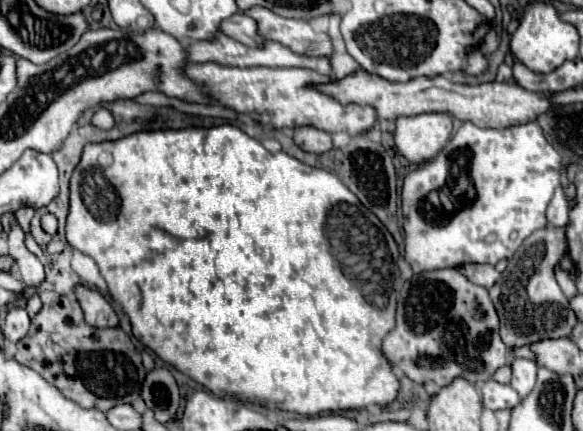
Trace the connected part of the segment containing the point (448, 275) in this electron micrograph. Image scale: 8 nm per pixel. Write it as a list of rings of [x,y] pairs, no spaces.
[[[458,269],[426,271],[402,285],[396,327],[384,337],[382,351],[416,383],[434,381],[446,387],[454,377],[480,383],[492,379],[496,369],[508,361],[498,327],[496,309],[484,287],[468,281]]]

